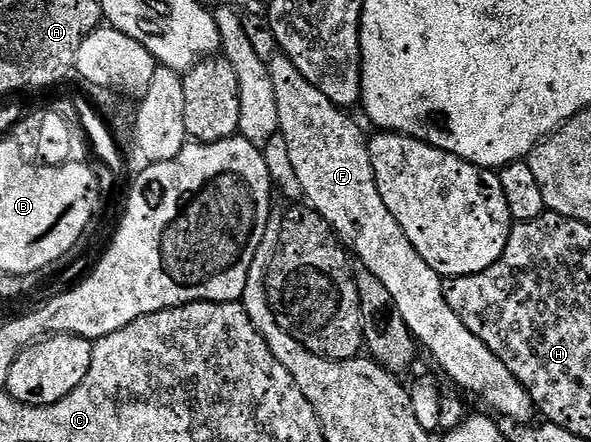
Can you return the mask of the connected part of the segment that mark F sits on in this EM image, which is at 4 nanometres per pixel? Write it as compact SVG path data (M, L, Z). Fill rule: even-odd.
M275 54L269 57L268 65L279 108L280 139L286 143L286 156L306 195L305 203L330 223L352 252L354 247L353 255L362 259L361 267L374 272L376 278L388 286L388 294L392 294L392 302L396 302L396 310L400 310L415 341L434 355L435 362L460 387L475 392L491 404L499 417L507 416L518 420L514 422L519 425L529 425L535 419L536 409L528 390L514 377L512 370L464 326L456 310L448 306L443 277L416 254L412 242L408 242L402 227L392 218L388 206L384 206L384 198L380 198L376 186L367 137L362 137L361 130L346 117L349 115L320 94L288 57Z

